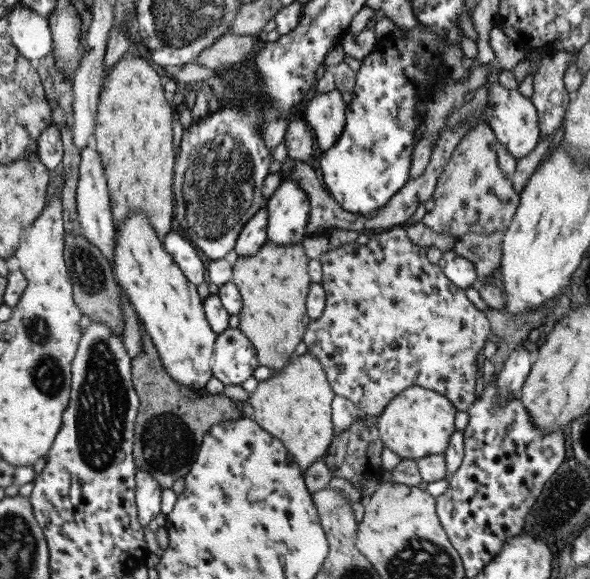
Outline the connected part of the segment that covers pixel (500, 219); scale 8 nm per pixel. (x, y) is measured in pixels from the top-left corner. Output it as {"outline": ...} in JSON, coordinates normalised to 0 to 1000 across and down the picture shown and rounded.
{"outline":[[[812,212],[793,223],[741,311],[732,339],[737,356],[715,375],[715,394],[727,392],[741,402],[768,406],[773,413],[780,413],[790,402],[825,406],[837,399],[854,401],[863,392],[876,364],[881,340],[880,333],[873,332],[869,325],[866,306],[858,304],[856,297],[846,288],[842,250],[839,228],[825,212]]]}

